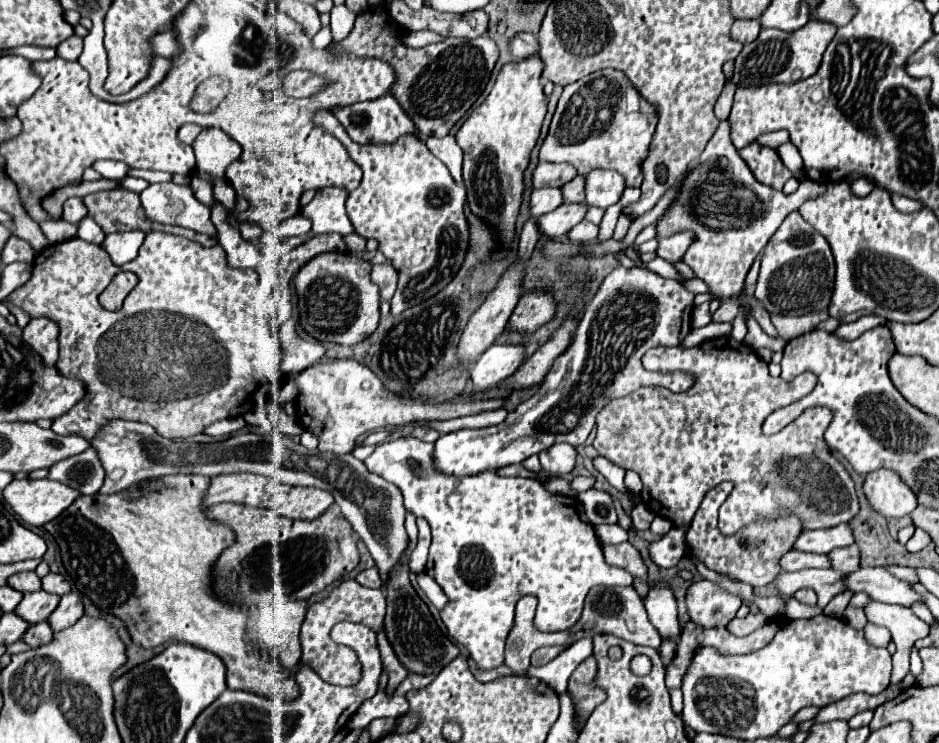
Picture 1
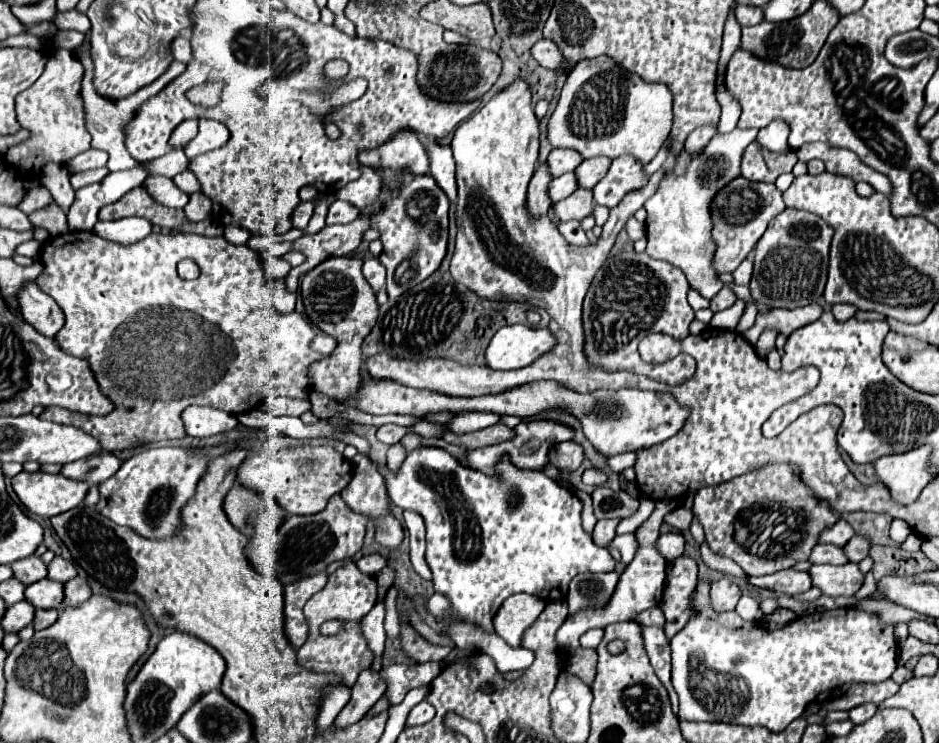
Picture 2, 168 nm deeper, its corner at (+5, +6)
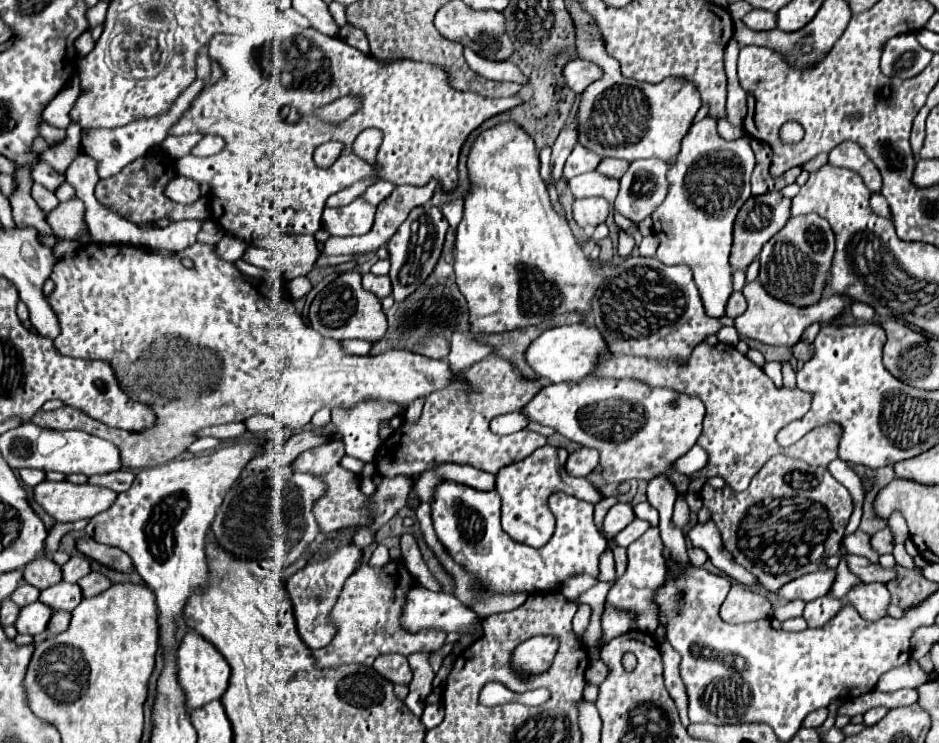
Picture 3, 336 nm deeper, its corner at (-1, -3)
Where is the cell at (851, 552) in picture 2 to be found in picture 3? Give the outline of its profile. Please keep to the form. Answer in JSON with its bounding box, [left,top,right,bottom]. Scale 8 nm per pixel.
[871,527,893,555]

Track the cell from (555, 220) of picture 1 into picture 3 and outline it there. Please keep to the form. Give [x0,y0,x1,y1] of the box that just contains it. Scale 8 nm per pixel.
[573,197,611,229]

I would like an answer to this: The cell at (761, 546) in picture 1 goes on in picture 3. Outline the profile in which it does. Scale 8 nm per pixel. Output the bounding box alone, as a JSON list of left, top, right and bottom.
[701,455,853,593]

